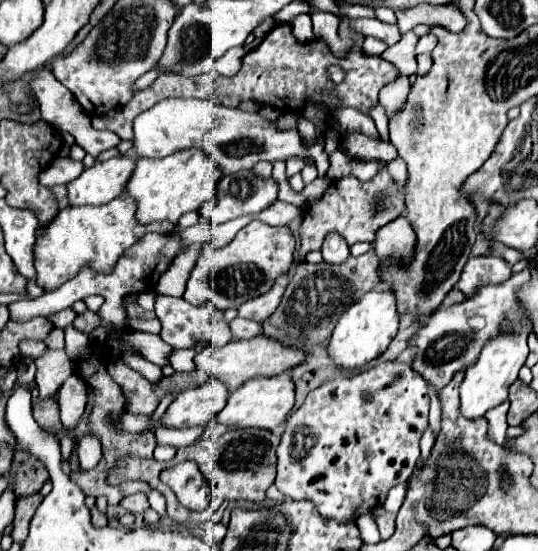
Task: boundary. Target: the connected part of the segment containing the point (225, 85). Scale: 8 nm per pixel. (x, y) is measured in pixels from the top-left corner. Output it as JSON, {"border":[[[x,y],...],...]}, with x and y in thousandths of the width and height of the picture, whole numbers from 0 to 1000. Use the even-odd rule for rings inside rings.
{"border":[[[520,44],[506,51],[491,73],[465,91],[454,109],[450,123],[435,138],[413,138],[405,131],[375,134],[372,142],[342,142],[342,134],[309,131],[297,134],[275,160],[257,163],[249,178],[193,211],[175,211],[171,229],[182,236],[204,236],[219,243],[227,254],[245,254],[245,225],[257,207],[283,196],[290,185],[305,178],[379,178],[405,185],[413,192],[442,192],[454,181],[476,185],[476,189],[498,189],[498,192],[532,192],[535,200],[554,200],[558,192],[569,192],[576,185],[599,189],[617,203],[628,203],[636,196],[662,196],[673,207],[688,207],[688,200],[703,189],[703,167],[710,156],[732,149],[743,134],[740,123],[725,113],[717,113],[706,102],[684,102],[673,94],[673,65],[654,65],[658,83],[643,94],[639,105],[628,105],[617,98],[617,91],[599,73],[580,73],[569,80],[554,80],[543,65],[543,54],[535,44]],[[613,116],[632,116],[643,127],[643,145],[636,152],[613,152],[613,142],[606,138],[606,123]]]}

